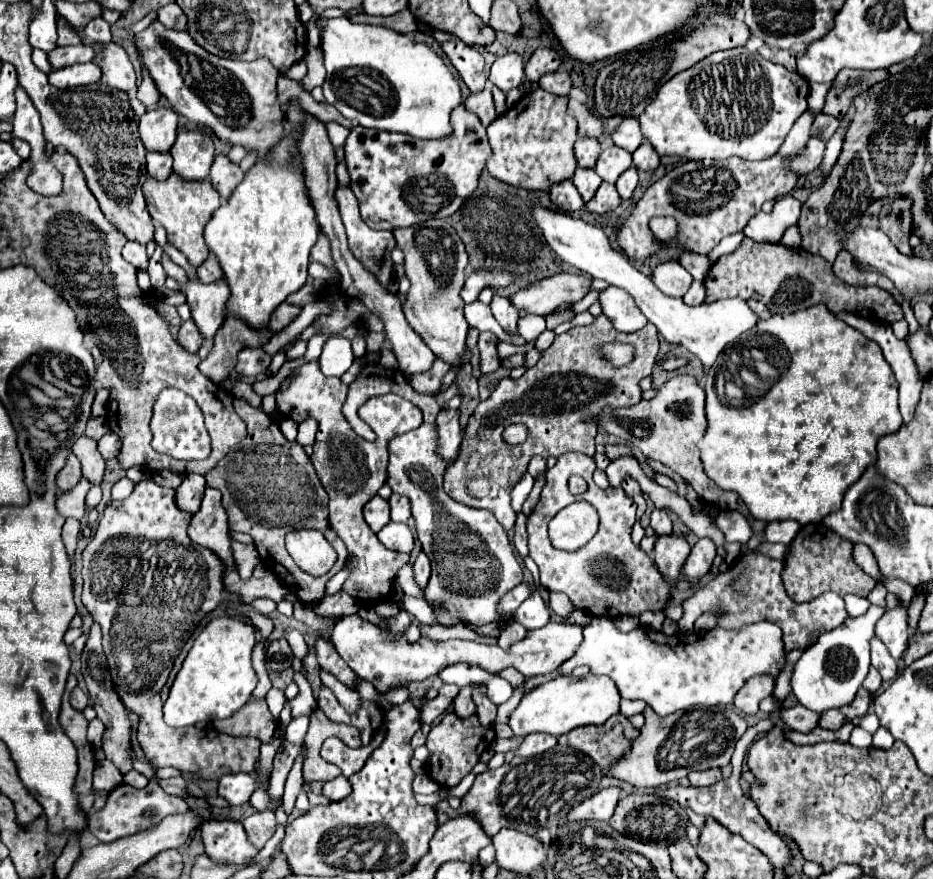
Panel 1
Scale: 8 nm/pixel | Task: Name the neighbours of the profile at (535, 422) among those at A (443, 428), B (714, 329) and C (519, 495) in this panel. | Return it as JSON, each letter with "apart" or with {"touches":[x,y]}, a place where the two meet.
{"A":{"touches":[459,450]},"B":{"touches":[655,328]},"C":{"touches":[511,491]}}

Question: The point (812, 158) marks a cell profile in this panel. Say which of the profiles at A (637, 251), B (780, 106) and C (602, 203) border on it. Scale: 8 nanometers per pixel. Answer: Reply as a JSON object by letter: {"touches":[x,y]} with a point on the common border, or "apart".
{"A":{"touches":[796,156]},"B":"apart","C":"apart"}

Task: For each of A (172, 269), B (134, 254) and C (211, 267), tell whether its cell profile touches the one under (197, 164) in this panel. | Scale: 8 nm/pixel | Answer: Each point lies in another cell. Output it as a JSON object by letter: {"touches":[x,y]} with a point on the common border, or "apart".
{"A":"apart","B":"apart","C":"apart"}

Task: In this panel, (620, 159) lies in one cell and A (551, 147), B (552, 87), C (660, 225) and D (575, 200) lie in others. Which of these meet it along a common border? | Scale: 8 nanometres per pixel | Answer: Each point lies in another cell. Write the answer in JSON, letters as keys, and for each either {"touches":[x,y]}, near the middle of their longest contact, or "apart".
{"A":"apart","B":"apart","C":"apart","D":"apart"}

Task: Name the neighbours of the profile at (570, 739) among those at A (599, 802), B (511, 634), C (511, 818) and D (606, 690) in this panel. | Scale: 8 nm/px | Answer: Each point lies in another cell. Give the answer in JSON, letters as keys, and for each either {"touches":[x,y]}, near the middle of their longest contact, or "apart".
{"A":"apart","B":"apart","C":{"touches":[584,753]},"D":{"touches":[587,725]}}

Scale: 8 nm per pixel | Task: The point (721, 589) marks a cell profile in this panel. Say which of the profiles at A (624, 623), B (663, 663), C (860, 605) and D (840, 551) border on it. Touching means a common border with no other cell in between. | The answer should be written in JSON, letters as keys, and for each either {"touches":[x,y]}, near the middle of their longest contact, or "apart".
{"A":"apart","B":{"touches":[760,622]},"C":{"touches":[845,608]},"D":{"touches":[808,600]}}

